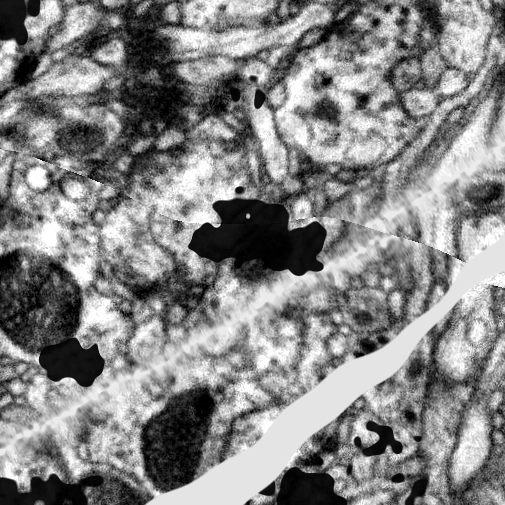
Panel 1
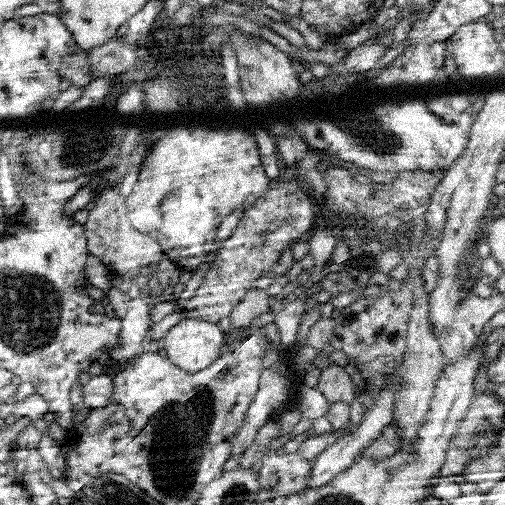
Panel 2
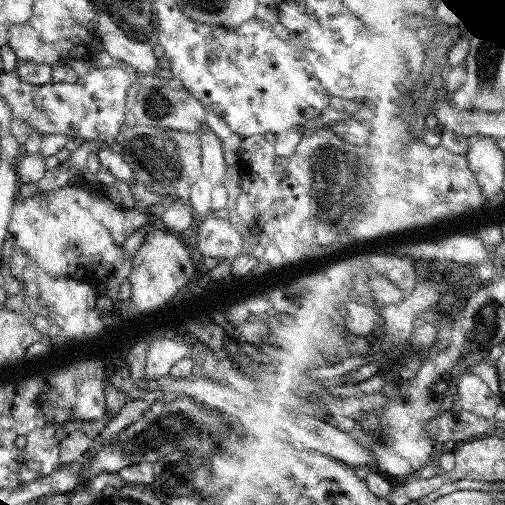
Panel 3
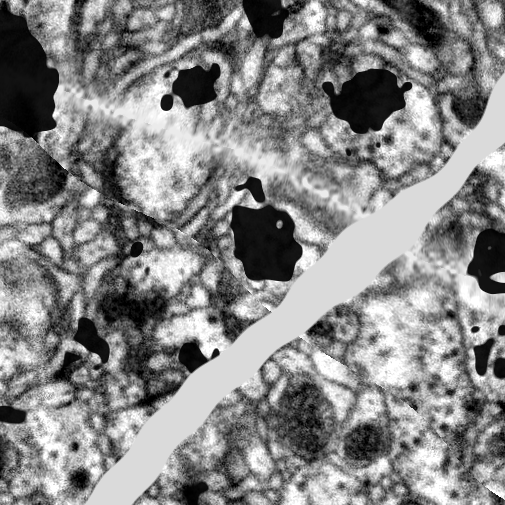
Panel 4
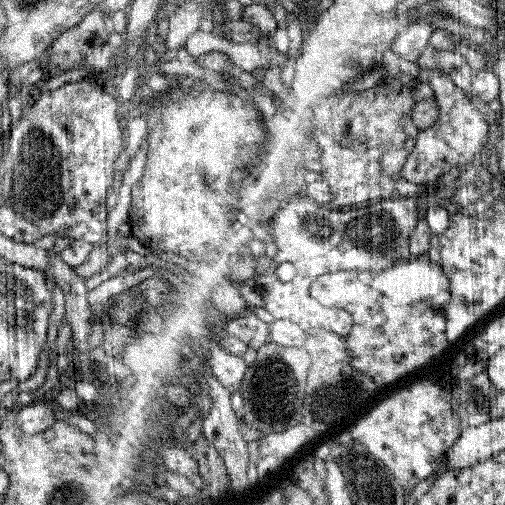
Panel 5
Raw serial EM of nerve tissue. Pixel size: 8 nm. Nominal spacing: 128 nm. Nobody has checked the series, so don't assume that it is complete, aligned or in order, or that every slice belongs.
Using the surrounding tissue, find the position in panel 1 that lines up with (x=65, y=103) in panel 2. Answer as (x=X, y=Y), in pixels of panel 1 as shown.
(x=41, y=53)

